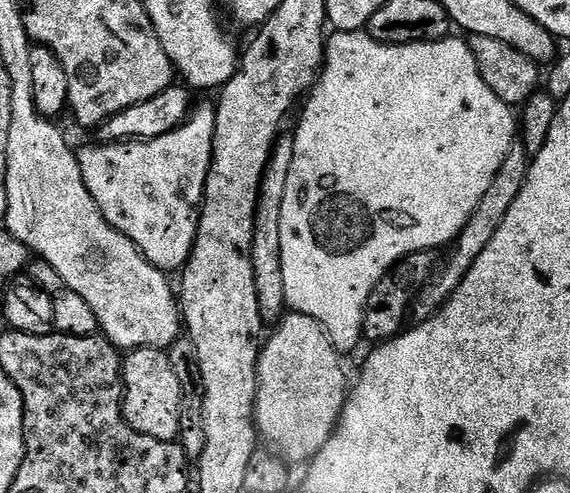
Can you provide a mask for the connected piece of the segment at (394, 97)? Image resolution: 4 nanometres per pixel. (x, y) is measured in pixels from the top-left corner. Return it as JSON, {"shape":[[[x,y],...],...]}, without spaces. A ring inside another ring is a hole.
{"shape":[[[336,31],[335,34],[327,40],[324,49],[324,65],[314,84],[310,94],[307,96],[306,102],[303,104],[304,112],[300,115],[300,124],[294,130],[294,161],[290,165],[290,181],[286,181],[286,197],[282,201],[282,277],[288,282],[288,307],[295,314],[305,315],[306,317],[314,317],[314,321],[318,321],[323,325],[324,330],[328,332],[333,345],[337,351],[347,353],[355,349],[359,343],[362,343],[362,324],[364,321],[364,309],[368,306],[368,298],[370,293],[376,286],[383,281],[384,276],[408,255],[412,255],[416,251],[432,251],[445,243],[451,244],[456,236],[460,234],[460,230],[466,225],[466,221],[474,213],[474,209],[478,209],[478,201],[482,201],[482,196],[486,193],[486,189],[490,189],[490,181],[494,181],[494,177],[498,173],[498,169],[502,169],[502,161],[506,161],[506,153],[510,153],[514,140],[518,135],[518,119],[514,114],[513,108],[498,98],[490,89],[490,85],[486,85],[486,81],[482,81],[482,73],[478,73],[478,65],[474,61],[474,53],[470,53],[467,42],[462,38],[455,39],[449,37],[446,39],[435,39],[433,43],[380,43],[373,39],[371,35],[364,31]]]}

